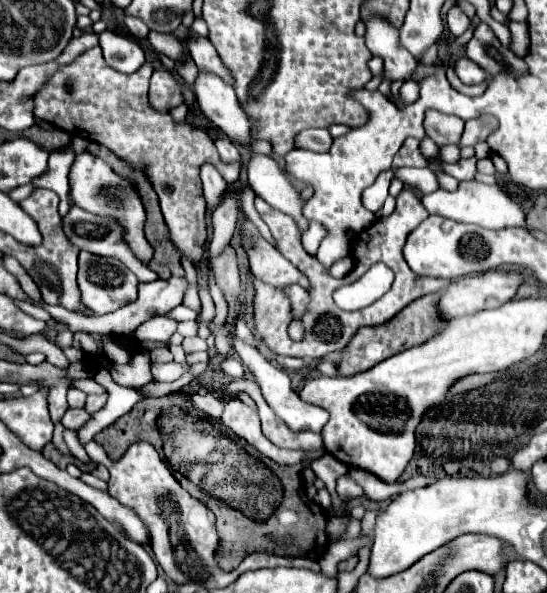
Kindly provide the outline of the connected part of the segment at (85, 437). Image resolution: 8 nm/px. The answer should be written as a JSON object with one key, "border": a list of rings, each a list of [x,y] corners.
{"border":[[[101,368],[95,378],[99,378],[99,380],[103,382],[103,386],[107,386],[109,398],[107,398],[105,406],[103,406],[101,410],[93,412],[91,418],[77,430],[77,436],[79,436],[81,446],[85,446],[89,440],[93,440],[93,436],[95,436],[97,432],[101,432],[103,428],[111,426],[117,418],[121,418],[125,412],[129,412],[129,410],[135,406],[135,402],[139,402],[139,400],[143,398],[135,388],[119,386],[119,384],[111,378],[109,370],[105,370],[105,368]]]}

